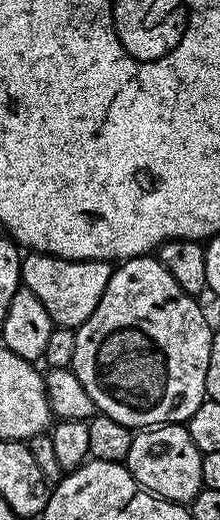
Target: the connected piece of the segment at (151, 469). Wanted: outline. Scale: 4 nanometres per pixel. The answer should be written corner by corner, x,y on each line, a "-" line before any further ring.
180,423
157,425
139,430
130,443
128,470
141,487
156,497
177,503
191,503
202,488
202,454
194,447
187,428

